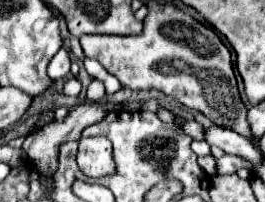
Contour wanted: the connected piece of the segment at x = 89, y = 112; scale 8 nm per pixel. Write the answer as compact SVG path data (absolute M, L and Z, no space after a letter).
M86 100L86 102L78 104L64 120L54 120L54 122L50 122L50 124L46 124L44 128L40 128L38 132L34 132L34 134L30 134L30 136L24 138L22 148L26 150L30 162L44 174L46 184L50 184L50 172L54 172L54 168L58 166L58 148L60 148L60 144L66 142L66 140L78 140L80 132L82 132L86 126L92 126L92 124L100 122L102 116L106 116L106 114L112 112L112 110L116 110L116 104L114 104L114 102L108 102L108 100L90 102L90 100Z

